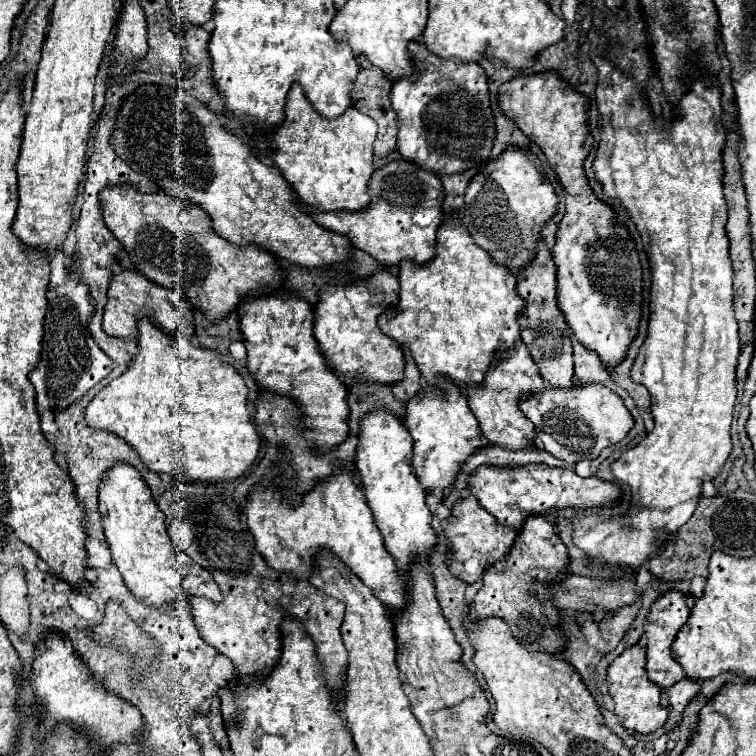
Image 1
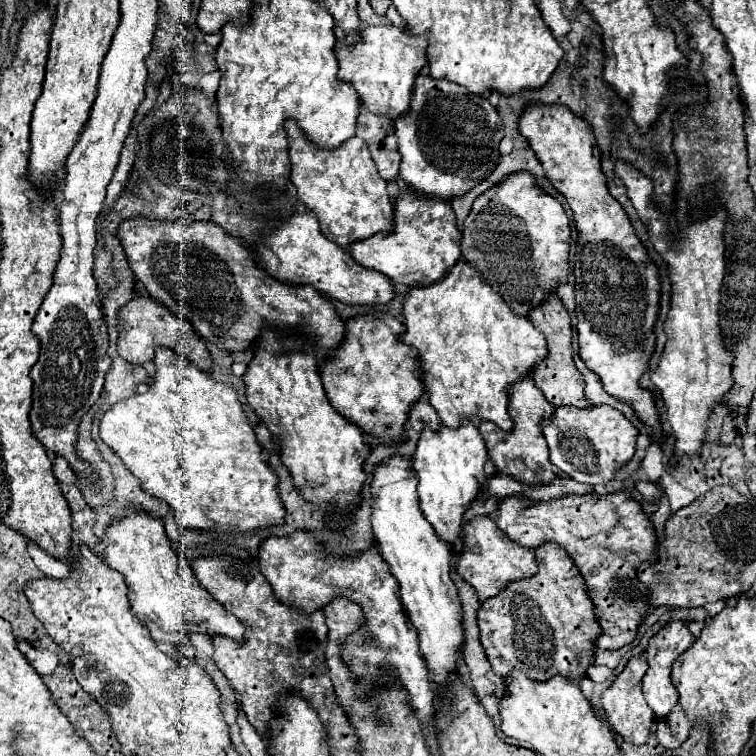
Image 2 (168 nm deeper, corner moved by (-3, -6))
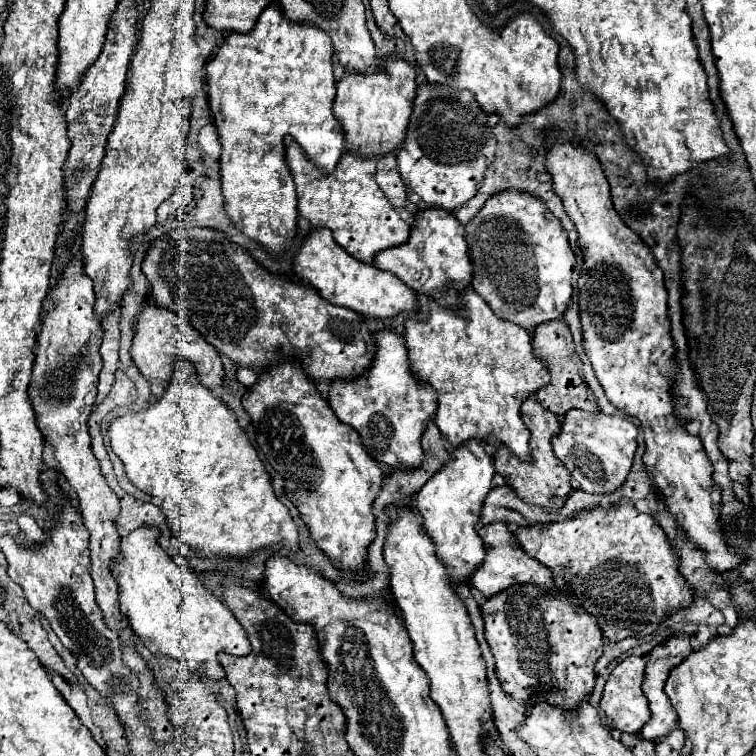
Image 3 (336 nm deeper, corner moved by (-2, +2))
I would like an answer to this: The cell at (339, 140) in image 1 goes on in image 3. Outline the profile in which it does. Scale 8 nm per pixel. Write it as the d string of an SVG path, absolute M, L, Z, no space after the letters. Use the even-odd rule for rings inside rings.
M294 137L284 139L286 161L294 175L298 193L298 211L312 227L328 227L340 247L352 257L372 263L374 255L382 249L402 245L408 239L410 225L402 221L398 211L390 207L390 201L376 183L376 159L364 157L354 151L346 151L332 173L322 171L318 165L308 161L302 147Z

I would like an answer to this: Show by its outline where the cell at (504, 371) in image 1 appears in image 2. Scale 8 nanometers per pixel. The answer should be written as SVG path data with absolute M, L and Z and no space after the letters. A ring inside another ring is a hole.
M531 377L521 379L519 383L515 383L511 387L511 403L509 403L509 415L515 421L513 431L505 433L501 429L497 429L497 425L493 423L481 423L479 431L487 443L487 451L489 451L489 459L495 463L499 473L505 473L521 483L531 483L531 485L539 485L539 483L551 483L557 475L555 475L555 467L549 461L549 449L541 431L541 421L543 419L551 419L555 413L555 407L547 401L543 401L543 393L535 387Z

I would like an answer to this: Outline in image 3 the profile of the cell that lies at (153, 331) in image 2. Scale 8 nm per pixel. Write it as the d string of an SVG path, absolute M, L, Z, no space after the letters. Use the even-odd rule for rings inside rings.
M146 305L140 311L140 315L136 319L136 327L134 327L130 355L132 355L134 365L140 369L140 373L146 375L148 381L152 381L152 383L166 385L170 381L170 373L174 371L174 365L182 359L190 359L196 367L200 381L208 389L222 385L224 369L222 369L222 361L220 361L220 355L214 349L214 345L206 343L204 337L192 325L188 325L188 321L184 317L178 317L178 313L158 307L158 305ZM138 357L144 357L146 361L138 361Z

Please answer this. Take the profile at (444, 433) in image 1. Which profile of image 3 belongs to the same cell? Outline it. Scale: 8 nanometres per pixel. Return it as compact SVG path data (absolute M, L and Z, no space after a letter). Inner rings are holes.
M468 439L450 451L450 459L444 467L416 493L414 505L424 517L424 527L436 543L436 553L448 567L454 583L466 581L484 559L484 543L476 533L476 525L480 521L482 501L492 489L494 473L492 457L486 453L484 441Z

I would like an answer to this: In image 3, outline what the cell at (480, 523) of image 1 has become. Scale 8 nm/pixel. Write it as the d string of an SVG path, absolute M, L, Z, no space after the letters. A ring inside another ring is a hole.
M490 523L490 525L484 525L478 535L482 537L484 541L484 547L486 547L486 555L484 555L484 561L482 565L474 571L472 575L472 585L484 595L484 597L492 597L496 593L500 593L502 589L508 589L510 585L516 585L516 583L534 583L538 585L540 589L554 589L554 577L552 577L552 571L546 569L546 565L542 565L538 559L530 557L516 541L514 541L514 535L510 533L508 525L506 523Z

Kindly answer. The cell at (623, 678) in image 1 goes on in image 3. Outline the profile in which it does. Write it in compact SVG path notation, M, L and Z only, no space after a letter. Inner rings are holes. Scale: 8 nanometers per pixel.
M630 655L622 663L618 663L616 669L610 673L602 699L600 699L600 709L606 713L606 723L610 729L618 729L624 733L640 733L642 725L650 719L648 701L640 689L642 679L644 679L644 667L646 667L644 657Z

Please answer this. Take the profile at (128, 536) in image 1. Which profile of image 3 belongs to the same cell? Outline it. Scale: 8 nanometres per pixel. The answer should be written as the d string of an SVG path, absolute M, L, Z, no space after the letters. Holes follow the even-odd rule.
M142 525L122 537L120 553L112 563L112 573L120 589L120 611L128 617L134 635L148 639L142 643L152 653L176 659L196 675L222 679L224 671L218 663L218 653L248 655L252 651L248 633L234 613L200 583L196 571L172 561L160 547L158 537L160 531L150 525Z

